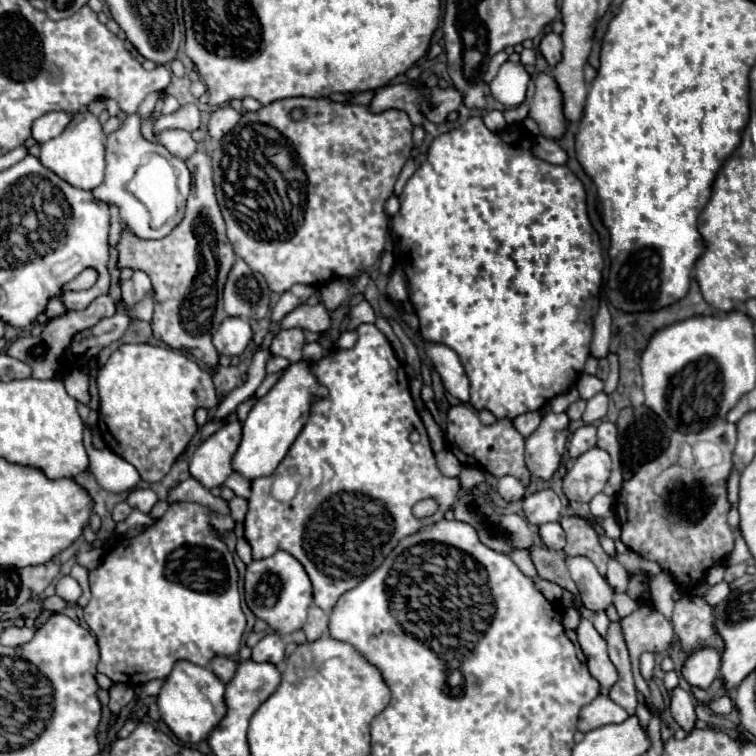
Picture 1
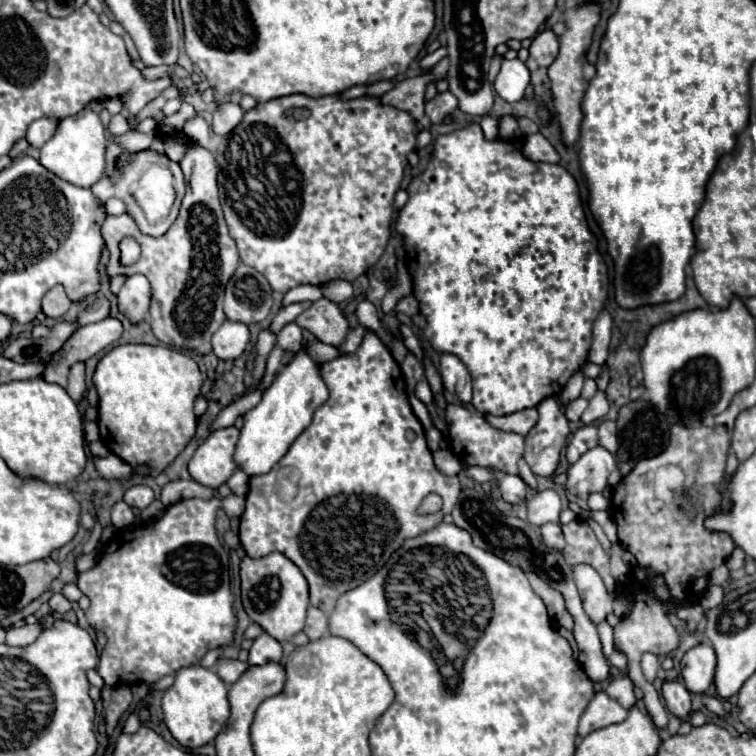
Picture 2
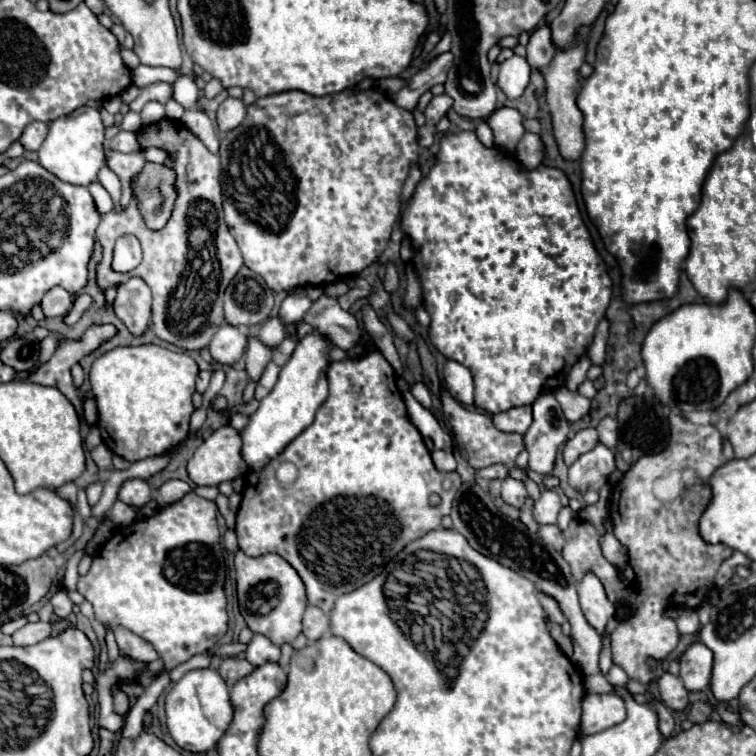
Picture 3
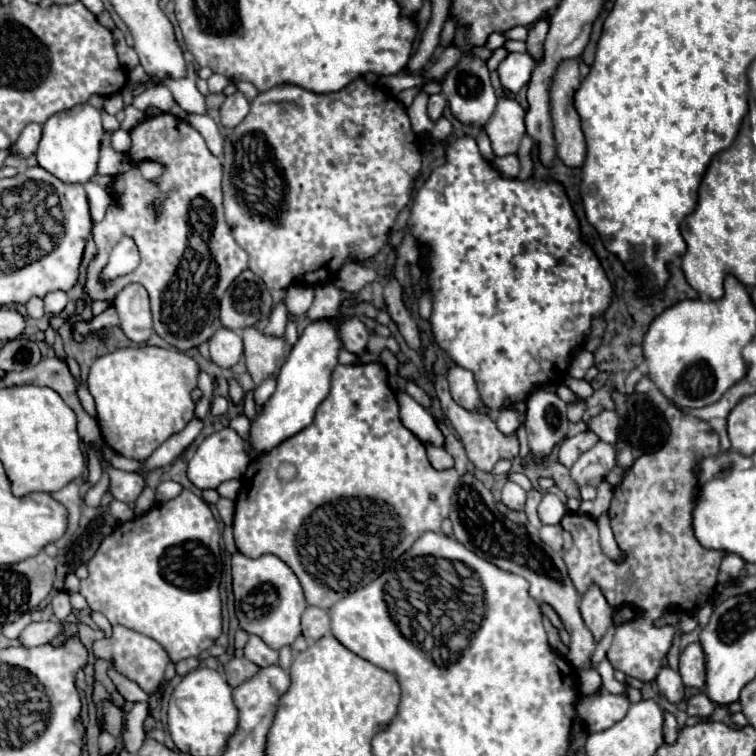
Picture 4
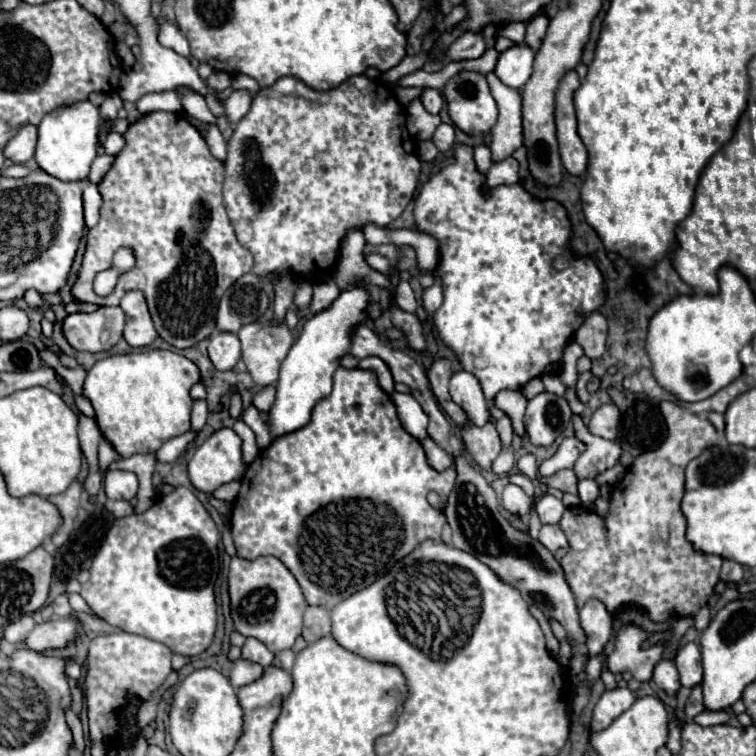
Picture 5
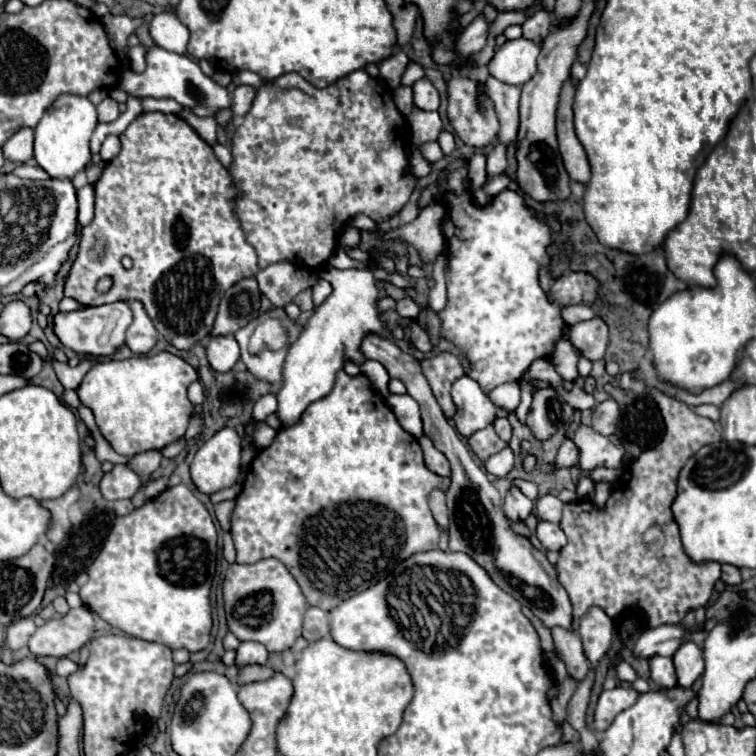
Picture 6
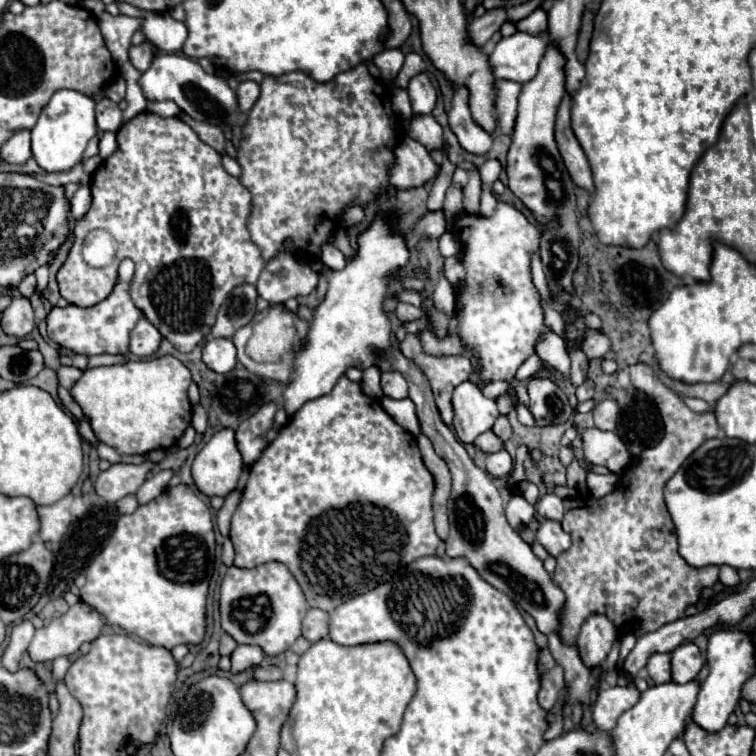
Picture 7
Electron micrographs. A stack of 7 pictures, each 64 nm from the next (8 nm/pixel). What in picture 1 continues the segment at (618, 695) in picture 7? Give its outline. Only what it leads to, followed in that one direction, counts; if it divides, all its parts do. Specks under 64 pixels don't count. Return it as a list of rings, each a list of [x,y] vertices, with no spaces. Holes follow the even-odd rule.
[[[598,696],[596,700],[592,700],[588,706],[580,710],[578,730],[590,732],[606,724],[622,724],[626,718],[628,718],[628,712],[622,706],[612,702],[608,696]]]

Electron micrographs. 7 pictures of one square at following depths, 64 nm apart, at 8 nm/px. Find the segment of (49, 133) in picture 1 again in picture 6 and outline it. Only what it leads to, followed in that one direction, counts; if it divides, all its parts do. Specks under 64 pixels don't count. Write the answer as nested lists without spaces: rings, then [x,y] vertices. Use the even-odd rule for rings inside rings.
[[[20,128],[4,146],[2,146],[4,158],[24,164],[34,154],[34,130],[32,128]]]

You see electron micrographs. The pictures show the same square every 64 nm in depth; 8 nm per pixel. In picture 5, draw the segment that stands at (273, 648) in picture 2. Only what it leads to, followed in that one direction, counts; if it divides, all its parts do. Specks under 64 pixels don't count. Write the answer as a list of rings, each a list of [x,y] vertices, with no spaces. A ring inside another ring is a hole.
[[[256,638],[246,640],[246,644],[242,646],[242,658],[250,660],[250,662],[256,662],[264,668],[268,668],[274,662],[274,654]]]

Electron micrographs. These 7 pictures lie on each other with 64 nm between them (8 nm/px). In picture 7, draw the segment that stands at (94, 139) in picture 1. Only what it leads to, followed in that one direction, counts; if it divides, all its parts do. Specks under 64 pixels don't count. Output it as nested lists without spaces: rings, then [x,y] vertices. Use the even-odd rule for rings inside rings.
[[[58,90],[42,110],[32,128],[32,154],[38,166],[46,172],[66,172],[82,162],[88,140],[96,134],[94,100],[74,90]]]

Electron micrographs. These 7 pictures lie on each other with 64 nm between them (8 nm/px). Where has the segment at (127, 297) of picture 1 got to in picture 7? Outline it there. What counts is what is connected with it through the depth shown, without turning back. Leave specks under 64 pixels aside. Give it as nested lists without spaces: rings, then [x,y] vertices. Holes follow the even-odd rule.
[[[142,316],[136,322],[136,328],[132,328],[132,332],[130,332],[130,352],[140,358],[152,356],[158,350],[160,340],[162,340],[160,332],[150,324],[150,320],[146,316]]]

